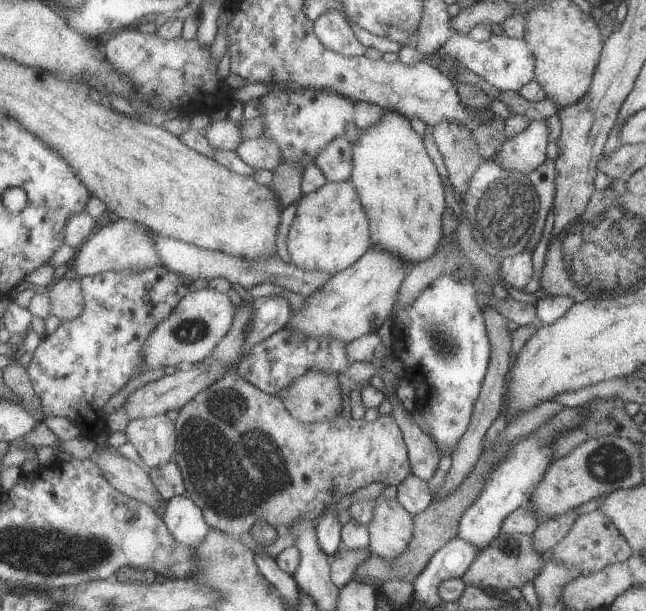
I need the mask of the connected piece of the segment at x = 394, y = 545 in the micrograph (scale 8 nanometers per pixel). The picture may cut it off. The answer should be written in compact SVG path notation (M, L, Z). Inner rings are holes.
M396 499L375 500L372 521L366 526L373 554L393 560L403 554L413 534L413 516Z

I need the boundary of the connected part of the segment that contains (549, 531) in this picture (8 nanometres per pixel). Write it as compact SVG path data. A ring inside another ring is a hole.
M570 510L568 513L544 519L543 521L540 520L538 528L532 534L534 551L543 554L552 549L568 535L575 519L579 516L576 512Z

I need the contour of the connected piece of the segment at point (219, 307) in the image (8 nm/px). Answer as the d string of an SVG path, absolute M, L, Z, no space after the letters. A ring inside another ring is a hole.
M206 288L199 292L188 294L176 312L162 323L158 332L148 344L146 350L147 370L157 369L162 366L176 367L192 366L211 358L215 349L228 337L234 329L237 320L236 304L230 300L228 294Z

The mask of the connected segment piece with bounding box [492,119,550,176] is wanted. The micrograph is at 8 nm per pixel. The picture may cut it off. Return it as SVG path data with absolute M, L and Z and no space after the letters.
M544 120L530 121L522 133L501 145L492 159L506 169L528 176L547 160L549 133L548 124Z

